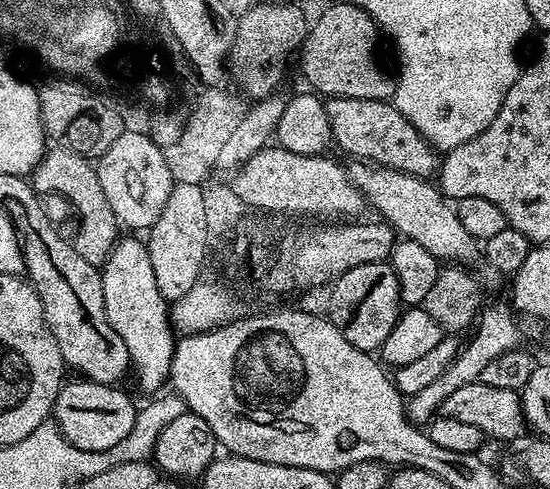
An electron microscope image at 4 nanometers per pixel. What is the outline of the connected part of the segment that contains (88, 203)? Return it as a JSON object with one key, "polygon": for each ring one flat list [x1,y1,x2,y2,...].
{"polygon":[[54,146,43,155,38,167,34,169,32,183,35,192,55,192,78,211,78,233,72,236,74,248,80,258,84,258,84,262,95,266,105,264,120,239,120,225,116,214,112,214,112,206,108,206,108,198,104,198,97,167,87,157,67,148]]}

